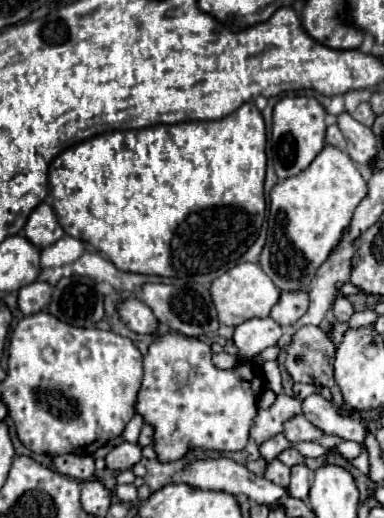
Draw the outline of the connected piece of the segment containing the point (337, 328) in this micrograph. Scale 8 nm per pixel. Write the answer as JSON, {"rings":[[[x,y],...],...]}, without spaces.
{"rings":[[[328,317],[321,324],[321,327],[324,329],[324,331],[327,332],[329,338],[332,340],[336,347],[339,344],[339,340],[343,337],[344,332],[348,328],[350,328],[349,326],[342,326],[342,324],[336,324],[336,322],[330,323]]]}

